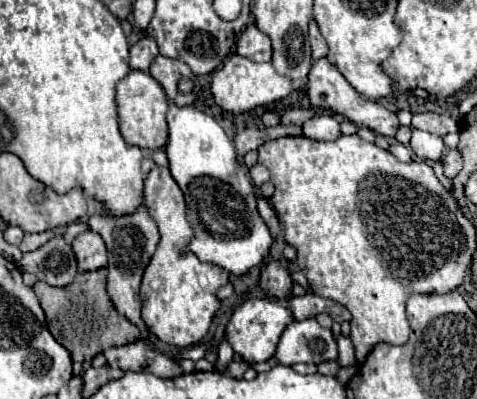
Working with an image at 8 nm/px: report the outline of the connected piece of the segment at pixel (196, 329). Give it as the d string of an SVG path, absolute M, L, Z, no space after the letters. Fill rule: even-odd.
M155 166L145 180L145 204L149 206L157 226L159 226L159 246L147 264L139 288L139 298L143 302L141 318L145 326L155 334L161 342L187 348L199 342L213 320L213 314L219 308L219 300L215 296L217 288L229 282L229 272L221 266L207 264L197 260L189 252L189 242L193 238L193 228L185 214L185 198L177 182L171 178L169 168Z

